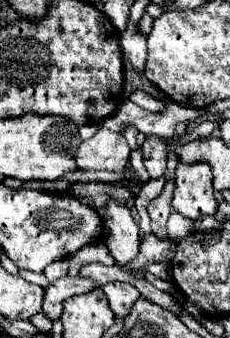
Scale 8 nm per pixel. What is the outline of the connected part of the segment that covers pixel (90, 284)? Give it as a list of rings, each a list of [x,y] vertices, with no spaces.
[[[62,277],[62,279],[58,279],[58,281],[54,281],[46,287],[42,309],[44,309],[46,317],[58,319],[62,315],[62,303],[66,299],[88,293],[96,287],[98,285],[92,279],[86,279],[86,277]]]

